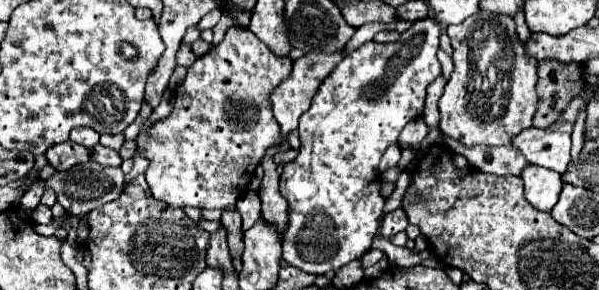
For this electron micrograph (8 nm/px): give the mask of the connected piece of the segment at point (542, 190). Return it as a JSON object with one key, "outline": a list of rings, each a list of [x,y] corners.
{"outline":[[[526,165],[522,169],[522,181],[524,181],[524,193],[526,199],[540,211],[550,211],[558,195],[562,191],[562,179],[558,173],[552,173],[538,165]]]}

